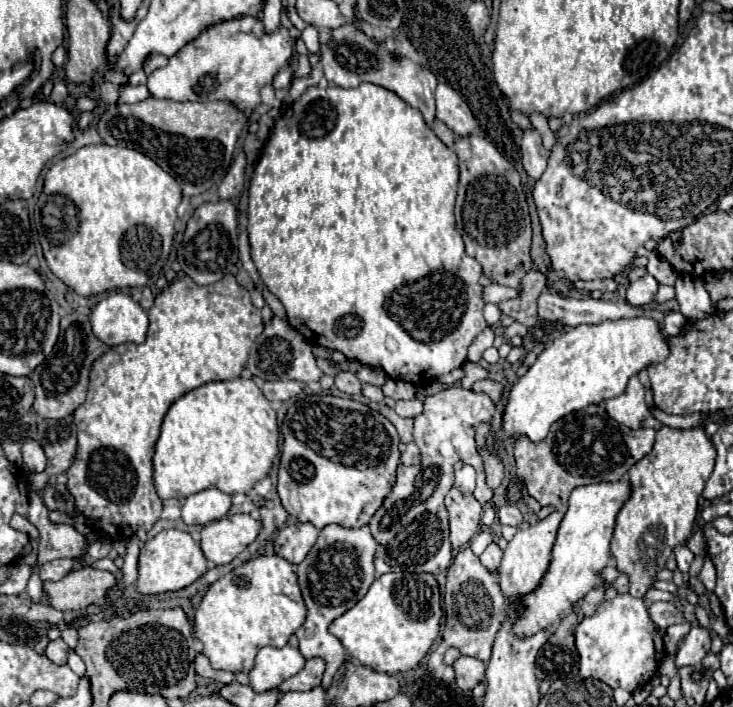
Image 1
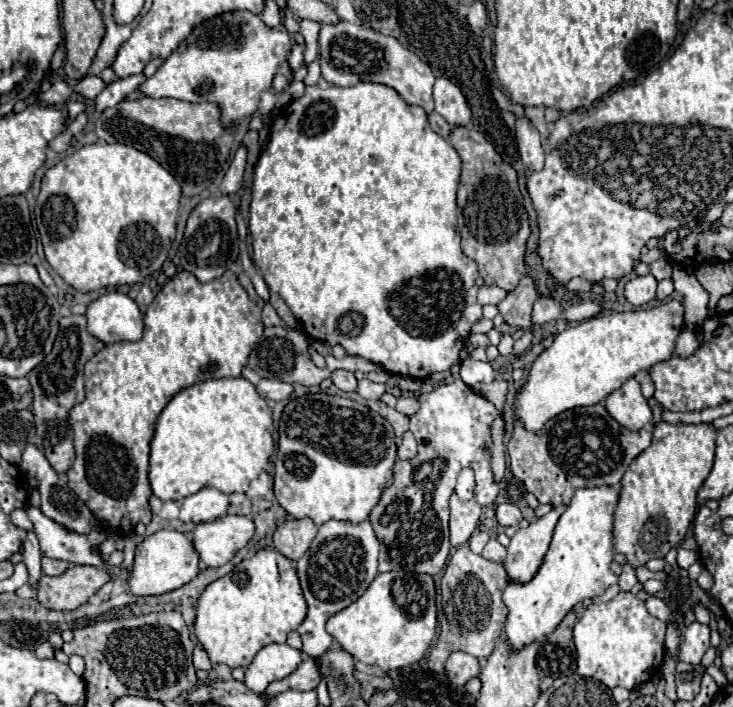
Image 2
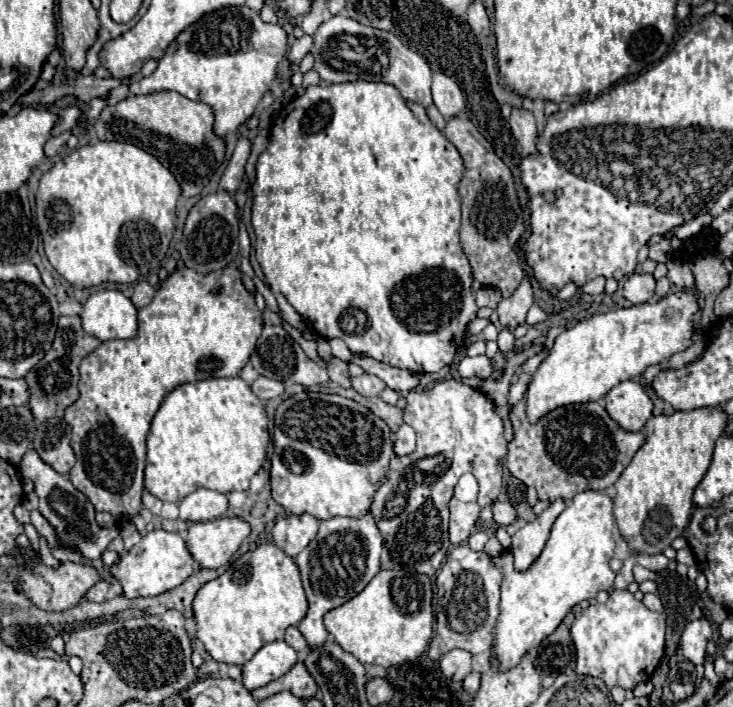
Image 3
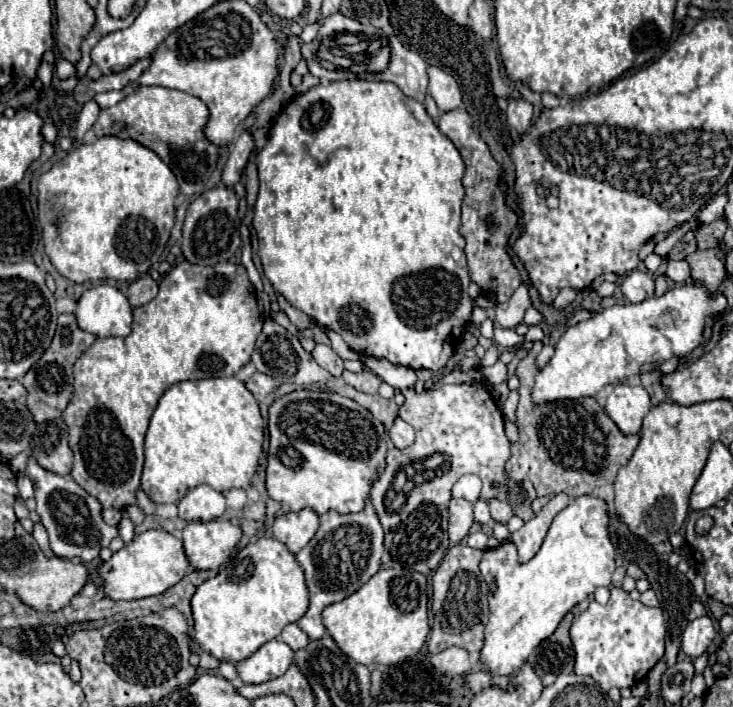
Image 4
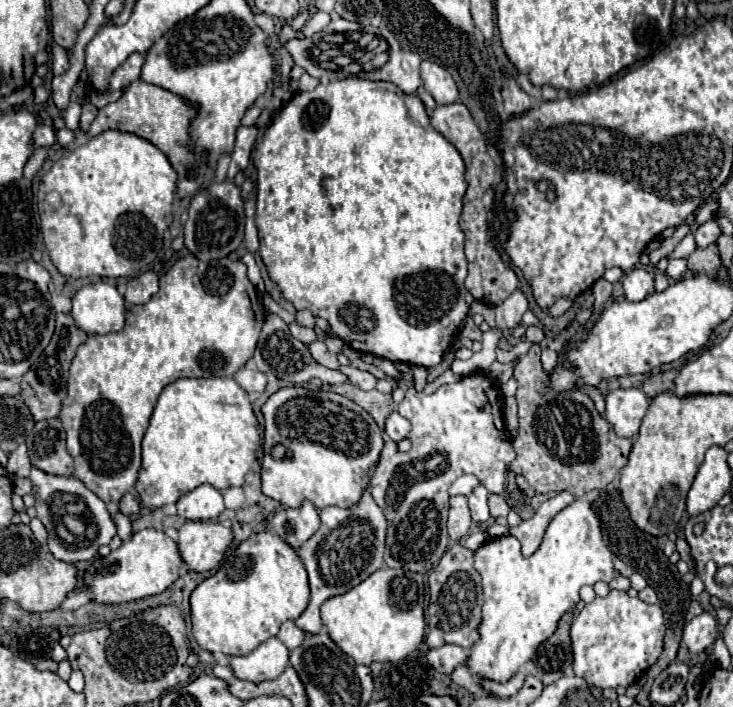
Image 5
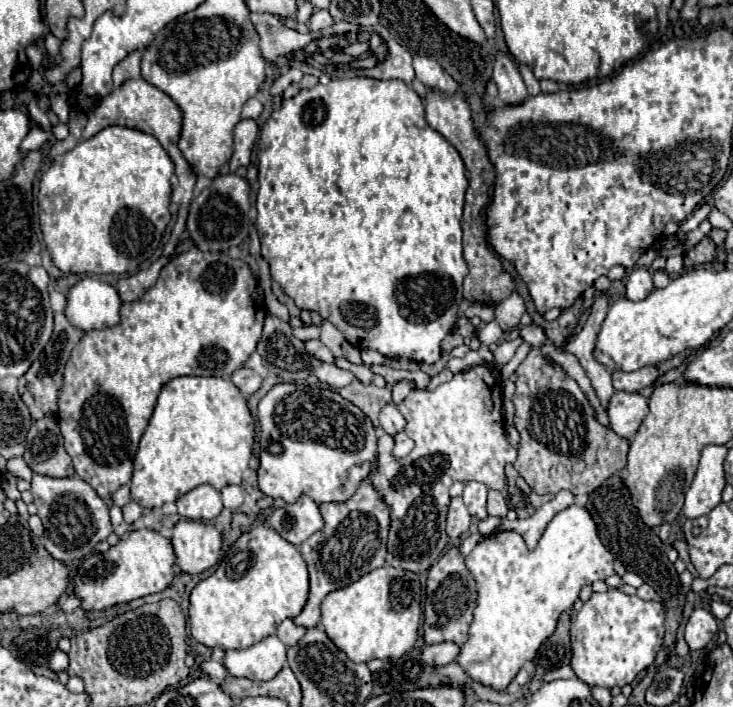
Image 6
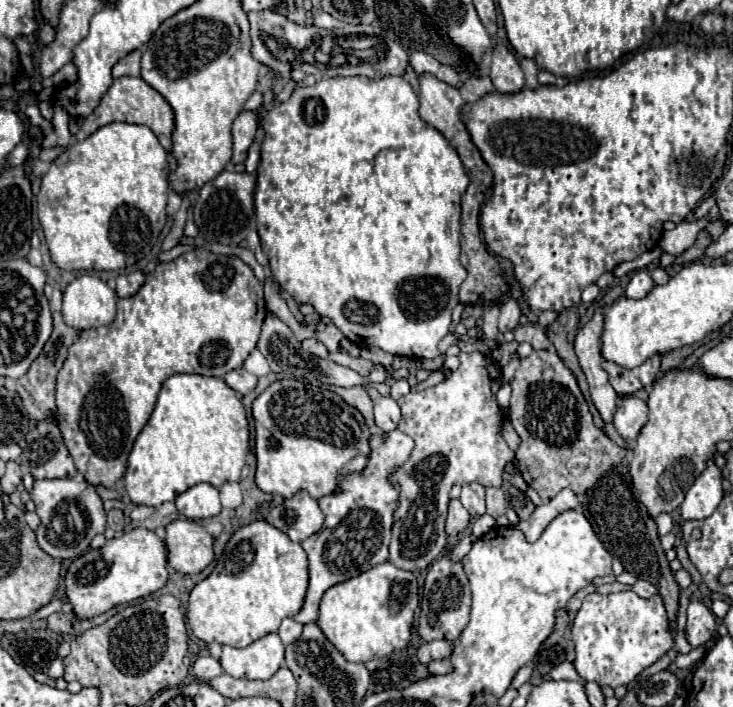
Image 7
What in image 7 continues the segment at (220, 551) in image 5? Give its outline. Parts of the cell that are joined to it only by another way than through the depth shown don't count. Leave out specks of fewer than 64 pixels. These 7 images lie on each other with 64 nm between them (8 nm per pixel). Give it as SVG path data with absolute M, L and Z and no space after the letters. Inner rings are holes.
M178 518L166 526L164 544L168 566L180 574L198 574L214 558L214 536L188 518Z

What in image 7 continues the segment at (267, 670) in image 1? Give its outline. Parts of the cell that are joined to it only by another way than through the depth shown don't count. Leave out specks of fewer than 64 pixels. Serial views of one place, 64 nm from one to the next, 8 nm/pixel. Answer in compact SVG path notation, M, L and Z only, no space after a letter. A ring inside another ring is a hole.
M266 634L246 648L222 646L220 664L226 674L248 680L268 680L284 660L284 644L278 634Z

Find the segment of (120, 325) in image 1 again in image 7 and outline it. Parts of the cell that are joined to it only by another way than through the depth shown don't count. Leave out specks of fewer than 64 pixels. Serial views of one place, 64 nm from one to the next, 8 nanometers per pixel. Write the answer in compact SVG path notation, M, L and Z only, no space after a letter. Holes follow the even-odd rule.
M82 274L64 290L62 316L76 330L110 324L116 316L116 292L100 278Z

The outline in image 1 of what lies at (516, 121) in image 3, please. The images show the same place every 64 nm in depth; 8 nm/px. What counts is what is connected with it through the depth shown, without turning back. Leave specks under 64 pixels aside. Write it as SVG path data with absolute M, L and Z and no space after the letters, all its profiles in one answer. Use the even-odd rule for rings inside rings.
M532 128L524 130L520 152L522 152L524 170L528 172L528 176L532 180L538 180L542 176L542 172L546 170L546 160L548 160L550 152L542 146L540 134L536 130L532 130Z

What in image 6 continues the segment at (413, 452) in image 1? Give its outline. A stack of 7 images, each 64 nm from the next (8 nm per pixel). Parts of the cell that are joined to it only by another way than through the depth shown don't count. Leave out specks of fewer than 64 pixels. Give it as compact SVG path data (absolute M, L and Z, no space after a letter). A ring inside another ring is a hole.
M388 402L388 404L380 410L380 424L382 424L382 428L384 428L390 436L394 436L396 432L404 430L406 420L404 420L404 416L400 414L400 410L396 408L396 404L394 404L394 402Z

